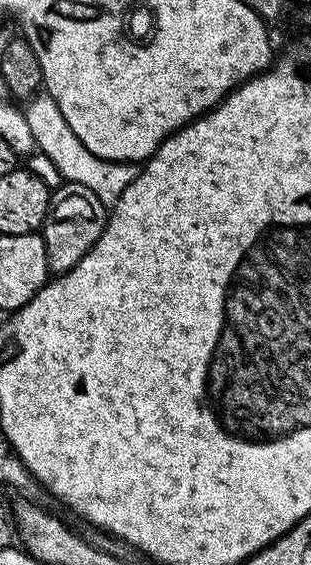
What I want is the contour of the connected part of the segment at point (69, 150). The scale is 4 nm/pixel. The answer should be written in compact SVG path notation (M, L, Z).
M39 93L29 99L27 106L30 107L25 107L24 113L28 120L28 128L32 128L35 147L40 154L42 150L43 156L63 174L61 177L65 181L84 184L92 188L92 192L96 192L103 200L113 200L120 192L124 192L124 188L128 188L132 177L131 163L105 162L102 158L92 156L92 152L88 152L84 144L80 144L76 132L68 128L68 120L64 120L64 112L60 112L56 100L52 100L49 94Z

